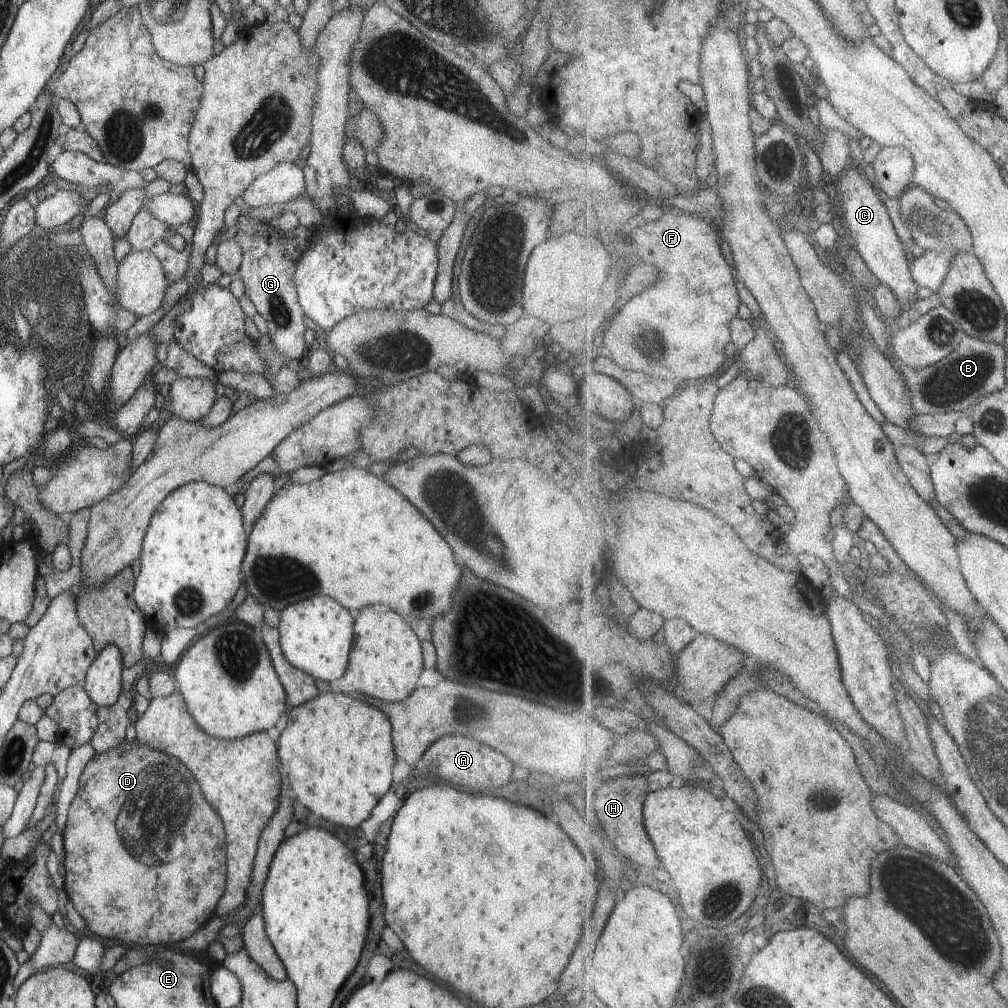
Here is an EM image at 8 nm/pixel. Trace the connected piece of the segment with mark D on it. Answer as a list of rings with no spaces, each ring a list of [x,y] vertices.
[[[133,739],[133,743],[129,744],[123,740],[118,742],[113,748],[107,749],[102,753],[94,753],[89,758],[87,764],[83,767],[81,774],[78,778],[78,789],[72,798],[72,802],[69,805],[66,814],[66,823],[62,832],[62,847],[64,863],[62,864],[65,870],[63,890],[66,893],[67,899],[72,902],[73,908],[78,912],[79,916],[83,918],[83,922],[89,930],[90,934],[100,936],[105,941],[113,942],[119,940],[119,942],[127,942],[129,940],[129,946],[131,944],[178,944],[182,940],[189,938],[197,928],[205,925],[213,916],[214,910],[219,898],[224,891],[226,881],[226,850],[225,850],[225,833],[222,825],[221,817],[215,812],[215,809],[211,808],[211,805],[205,800],[205,797],[200,791],[200,786],[197,784],[193,775],[189,772],[189,769],[179,762],[175,757],[165,754],[165,751],[158,751],[152,749],[149,745],[143,745],[138,743],[137,739]]]

